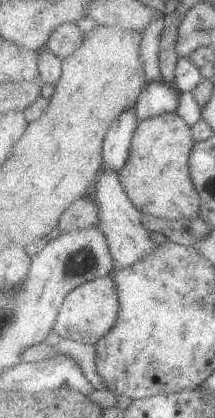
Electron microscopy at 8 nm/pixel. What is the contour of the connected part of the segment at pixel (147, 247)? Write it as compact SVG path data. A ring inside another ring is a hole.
M103 167L99 174L99 179L92 189L92 193L100 210L101 222L99 225L108 236L112 253L116 258L116 272L135 266L159 246L152 239L152 232L143 220L146 213L130 197L122 181L120 171Z

